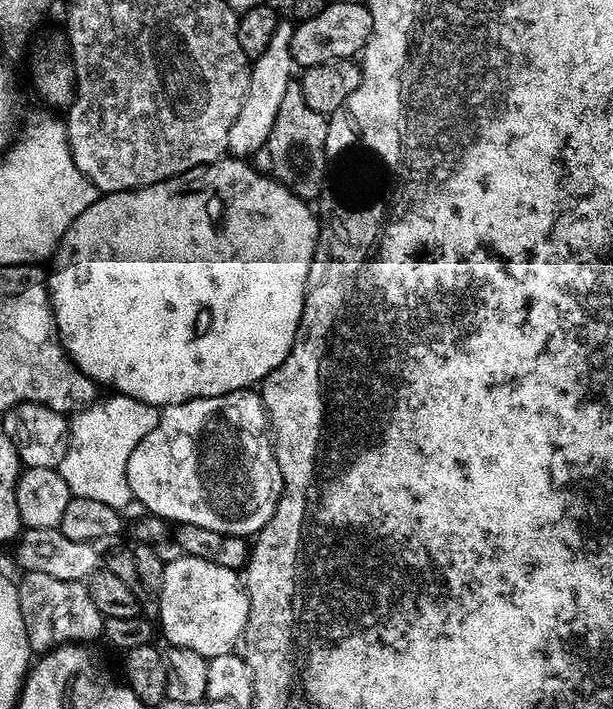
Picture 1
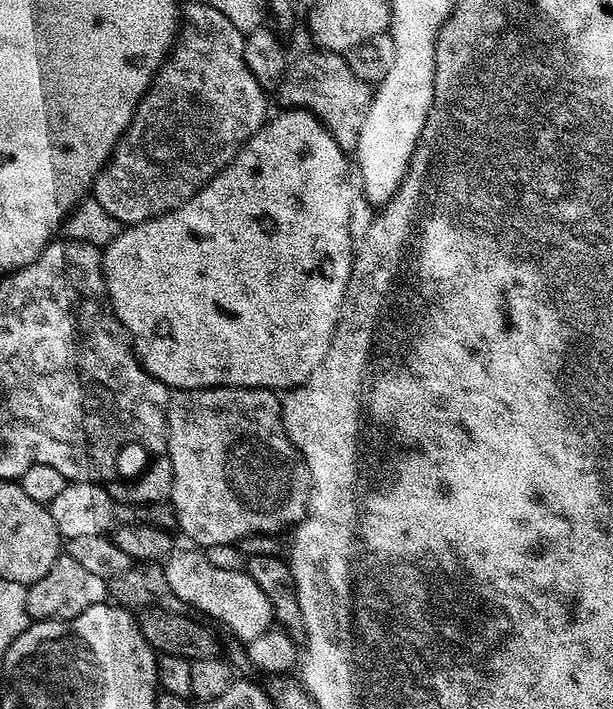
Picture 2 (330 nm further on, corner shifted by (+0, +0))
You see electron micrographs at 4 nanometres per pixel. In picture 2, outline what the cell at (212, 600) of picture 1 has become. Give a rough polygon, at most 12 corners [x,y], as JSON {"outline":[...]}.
{"outline":[[178,552],[163,570],[189,609],[240,642],[274,620],[247,571]]}

